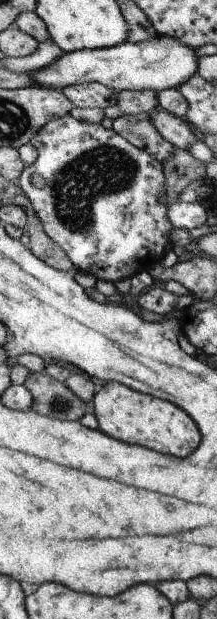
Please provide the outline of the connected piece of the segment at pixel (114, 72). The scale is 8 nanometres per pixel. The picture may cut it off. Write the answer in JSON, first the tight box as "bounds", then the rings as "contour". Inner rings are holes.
{"bounds":[31,34,199,91],"contour":[[[156,34],[155,37],[139,43],[123,44],[104,49],[87,49],[65,52],[49,67],[31,73],[33,83],[45,89],[63,89],[77,83],[97,82],[108,89],[119,91],[167,90],[177,88],[189,81],[199,69],[199,56],[195,49],[181,43],[175,37]]]}

